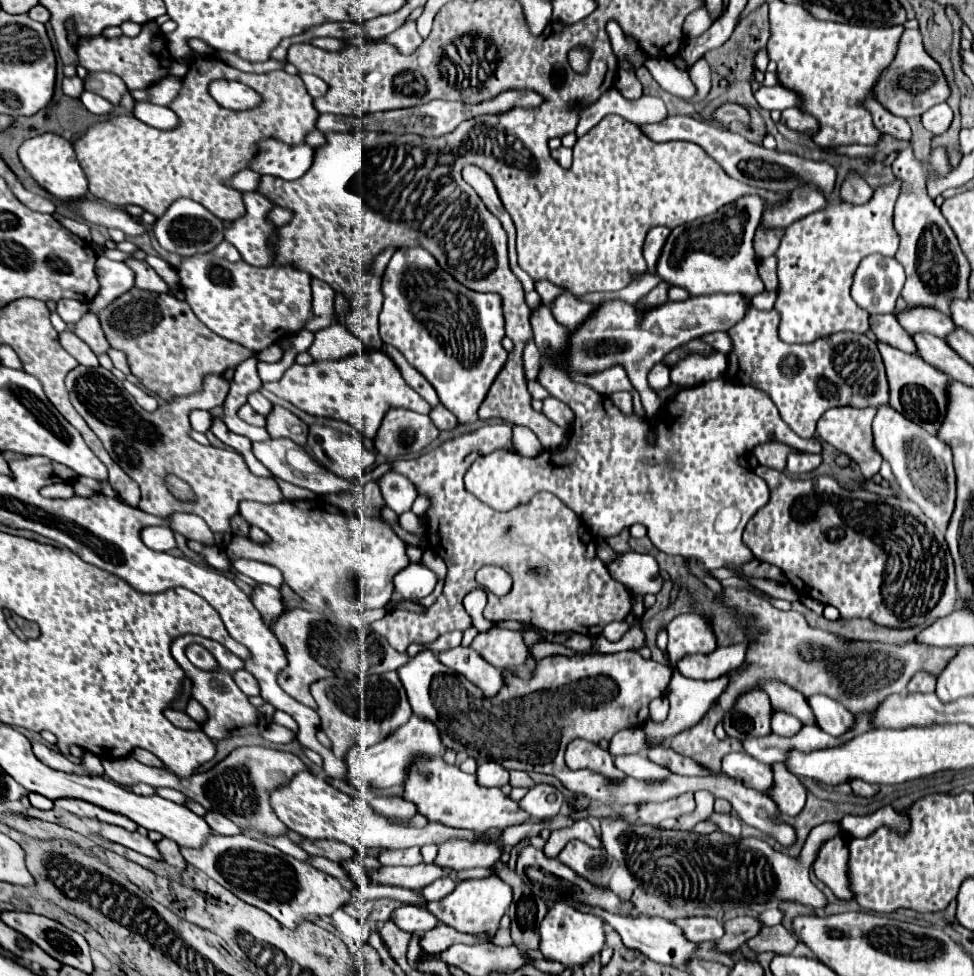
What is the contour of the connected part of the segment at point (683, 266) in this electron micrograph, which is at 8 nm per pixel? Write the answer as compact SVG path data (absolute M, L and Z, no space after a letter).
M747 196L723 206L711 216L673 228L657 262L661 280L685 288L691 296L739 292L753 298L755 294L761 294L765 290L763 280L757 274L757 258L751 238L747 240L747 236L755 234L755 228L761 222L761 208L763 202L759 196Z

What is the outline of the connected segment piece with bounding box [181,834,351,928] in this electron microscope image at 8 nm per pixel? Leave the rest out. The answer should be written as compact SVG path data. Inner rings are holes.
M209 836L205 848L181 848L183 858L195 868L203 870L207 876L217 880L221 886L231 890L241 900L269 912L287 928L297 928L307 916L331 916L337 908L351 900L351 892L345 890L339 880L319 872L309 862L295 860L275 846L245 836Z

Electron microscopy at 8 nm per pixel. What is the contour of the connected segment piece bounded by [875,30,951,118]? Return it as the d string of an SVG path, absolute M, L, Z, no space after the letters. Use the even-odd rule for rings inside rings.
M905 30L901 40L899 40L899 48L897 48L897 56L891 62L889 68L883 70L877 88L875 88L875 96L877 100L893 114L909 118L909 116L921 116L923 112L927 112L931 106L945 102L951 96L951 86L941 70L941 66L937 64L937 60L933 60L923 46L921 40L921 32L919 30ZM903 76L913 76L913 82L907 86L903 86Z

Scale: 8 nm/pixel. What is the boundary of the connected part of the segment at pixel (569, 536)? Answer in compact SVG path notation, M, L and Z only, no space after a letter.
M491 424L481 426L475 432L457 436L453 440L443 442L439 448L415 458L415 460L391 460L389 472L397 472L407 476L419 496L429 498L429 508L425 512L427 518L427 538L429 548L439 554L447 564L447 580L443 586L443 598L437 598L435 604L425 614L411 614L401 610L391 610L381 620L373 622L371 628L379 636L387 638L387 642L397 650L405 652L409 644L427 644L439 638L445 632L451 630L465 630L471 626L469 614L463 608L463 596L477 588L475 572L485 564L495 564L507 570L513 576L513 588L505 596L487 594L489 602L483 612L487 620L521 620L533 624L533 628L547 630L547 632L563 632L571 630L577 634L587 634L591 638L601 636L603 628L611 622L623 622L631 612L631 600L633 596L627 592L623 584L615 584L615 580L609 576L605 564L597 556L597 544L595 536L583 539L577 532L577 516L551 492L537 492L529 504L519 506L509 512L497 512L477 500L473 494L465 492L463 476L467 468L473 464L473 460L485 452L493 452L497 448L503 448L507 444L513 444L513 430L509 424Z

